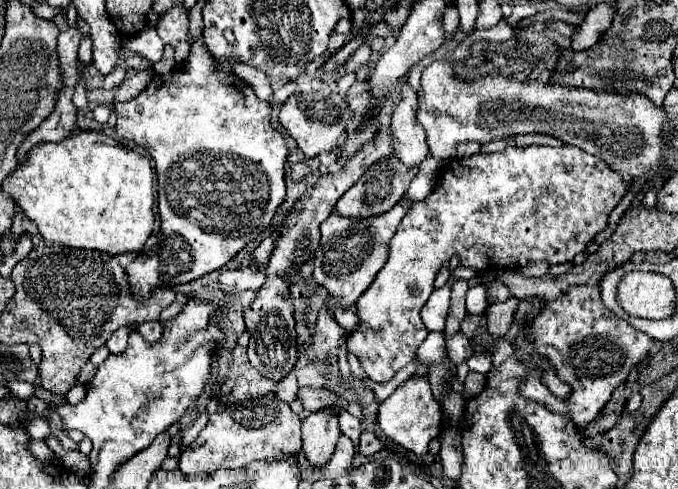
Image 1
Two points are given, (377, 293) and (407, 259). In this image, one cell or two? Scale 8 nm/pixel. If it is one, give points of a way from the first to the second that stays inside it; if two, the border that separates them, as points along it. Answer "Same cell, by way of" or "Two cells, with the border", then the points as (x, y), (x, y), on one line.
Same cell, by way of (388, 276)

